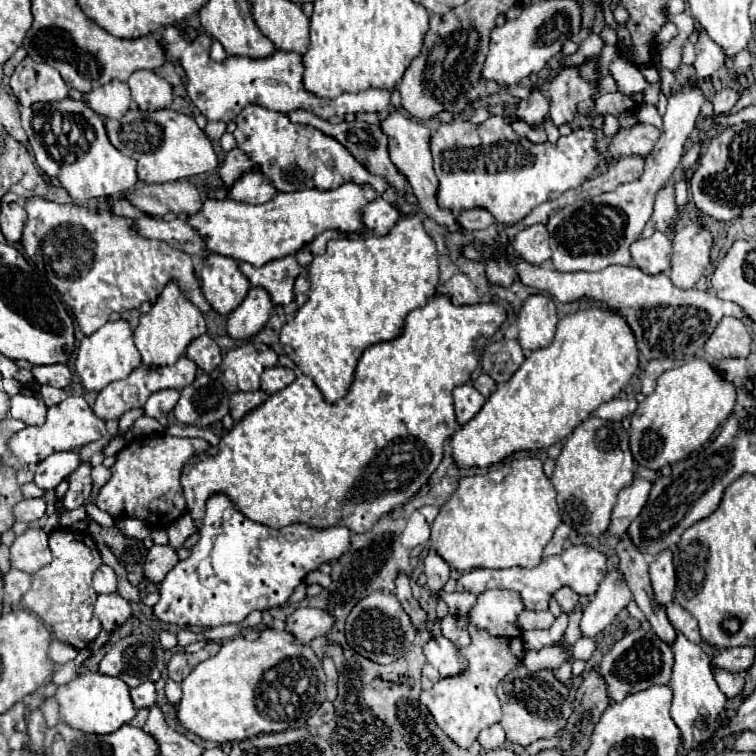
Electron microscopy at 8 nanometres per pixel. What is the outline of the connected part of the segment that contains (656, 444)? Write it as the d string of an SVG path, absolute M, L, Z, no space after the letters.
M691 358L687 364L667 370L659 376L655 392L639 402L631 416L629 450L643 468L659 470L687 458L705 444L713 432L729 418L735 406L735 388L703 358Z

